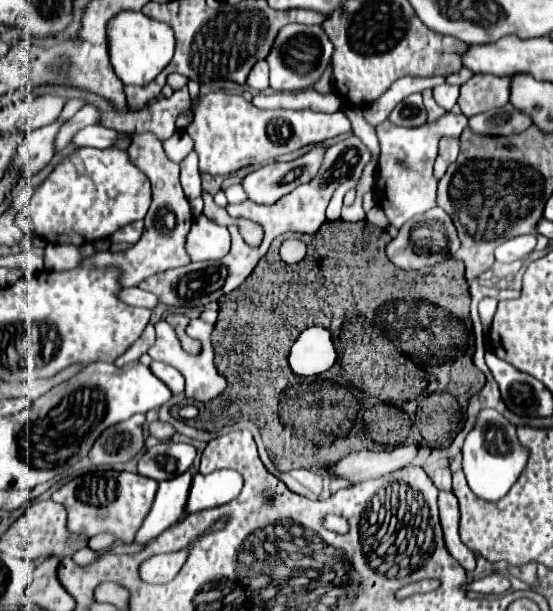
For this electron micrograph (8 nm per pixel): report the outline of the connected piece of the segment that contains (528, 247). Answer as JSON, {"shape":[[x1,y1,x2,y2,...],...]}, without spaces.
{"shape":[[521,235,521,237,509,239,507,243,503,243,495,249,495,259,501,263,511,263,511,261,523,259,535,249,535,245,537,245,535,235]]}

